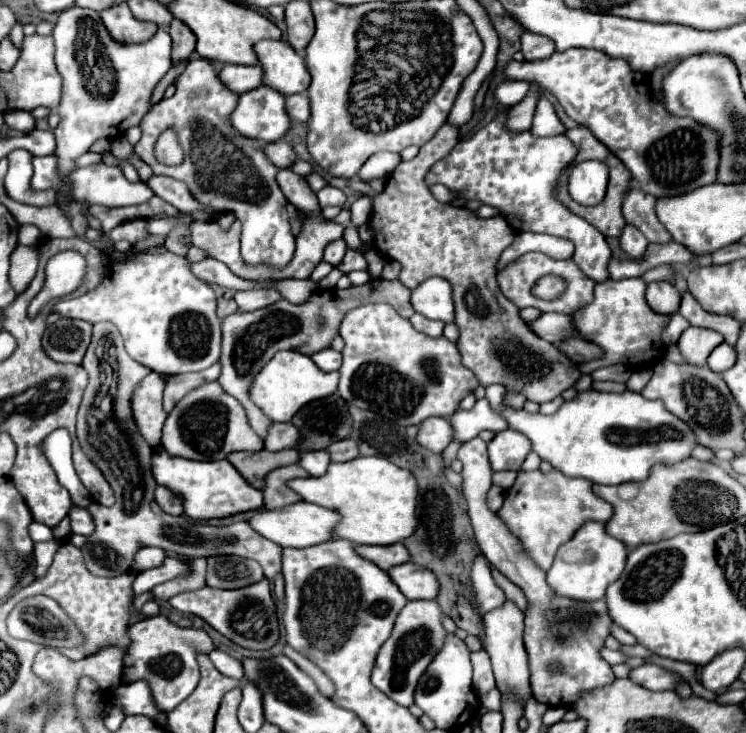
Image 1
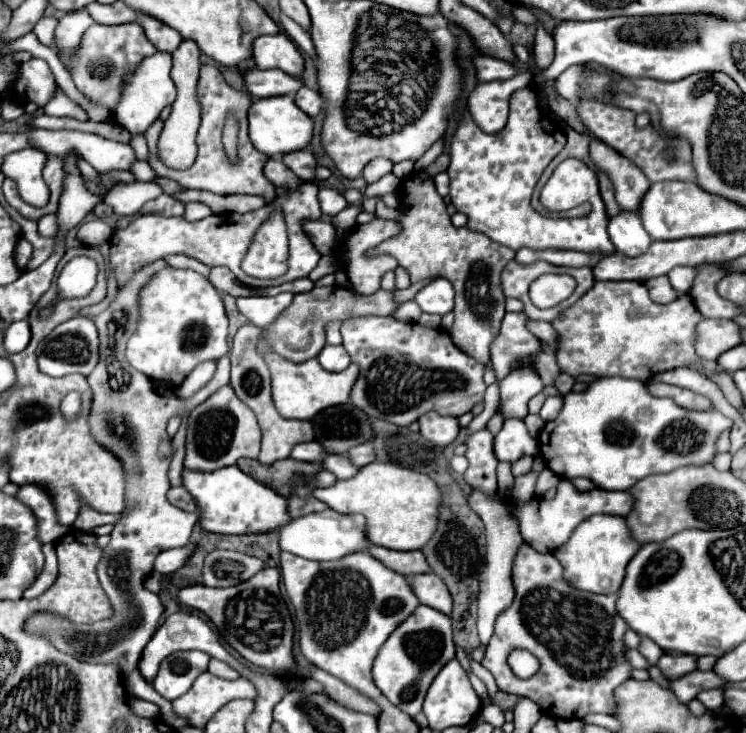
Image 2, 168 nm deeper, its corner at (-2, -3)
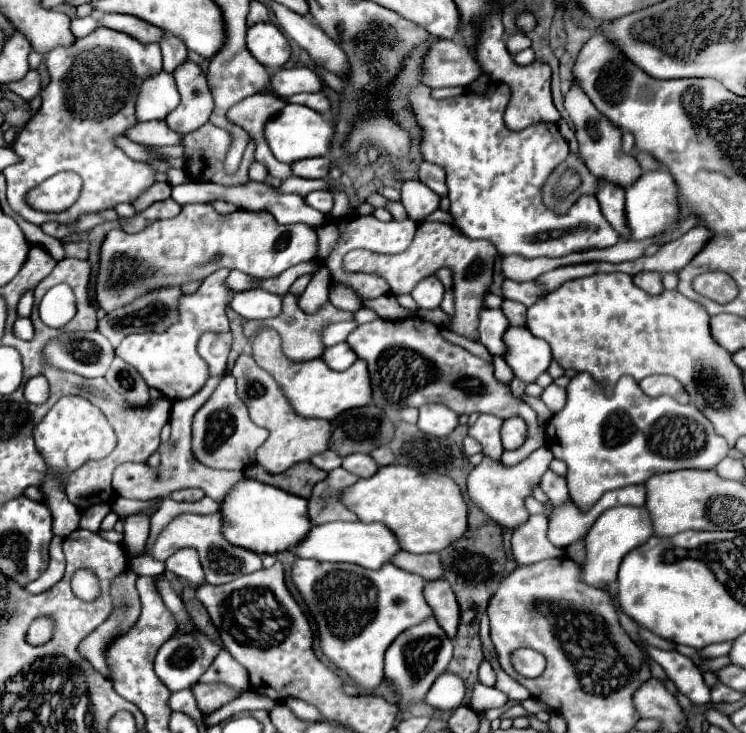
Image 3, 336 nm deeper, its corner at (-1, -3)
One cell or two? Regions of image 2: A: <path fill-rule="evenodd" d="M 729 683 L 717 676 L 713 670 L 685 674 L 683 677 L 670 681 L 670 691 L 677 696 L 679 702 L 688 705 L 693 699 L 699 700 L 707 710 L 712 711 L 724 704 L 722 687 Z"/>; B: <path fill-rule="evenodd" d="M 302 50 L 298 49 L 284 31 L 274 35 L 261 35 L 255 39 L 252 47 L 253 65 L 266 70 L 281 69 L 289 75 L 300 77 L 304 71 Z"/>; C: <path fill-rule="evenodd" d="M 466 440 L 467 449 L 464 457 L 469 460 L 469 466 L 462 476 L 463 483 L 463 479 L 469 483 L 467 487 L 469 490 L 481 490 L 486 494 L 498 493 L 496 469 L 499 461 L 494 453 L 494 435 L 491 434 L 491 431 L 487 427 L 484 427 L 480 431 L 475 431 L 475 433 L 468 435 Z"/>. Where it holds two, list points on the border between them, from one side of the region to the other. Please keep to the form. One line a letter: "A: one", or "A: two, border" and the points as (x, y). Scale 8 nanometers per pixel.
A: two, border (721, 688), (704, 689), (696, 698)
B: one
C: one

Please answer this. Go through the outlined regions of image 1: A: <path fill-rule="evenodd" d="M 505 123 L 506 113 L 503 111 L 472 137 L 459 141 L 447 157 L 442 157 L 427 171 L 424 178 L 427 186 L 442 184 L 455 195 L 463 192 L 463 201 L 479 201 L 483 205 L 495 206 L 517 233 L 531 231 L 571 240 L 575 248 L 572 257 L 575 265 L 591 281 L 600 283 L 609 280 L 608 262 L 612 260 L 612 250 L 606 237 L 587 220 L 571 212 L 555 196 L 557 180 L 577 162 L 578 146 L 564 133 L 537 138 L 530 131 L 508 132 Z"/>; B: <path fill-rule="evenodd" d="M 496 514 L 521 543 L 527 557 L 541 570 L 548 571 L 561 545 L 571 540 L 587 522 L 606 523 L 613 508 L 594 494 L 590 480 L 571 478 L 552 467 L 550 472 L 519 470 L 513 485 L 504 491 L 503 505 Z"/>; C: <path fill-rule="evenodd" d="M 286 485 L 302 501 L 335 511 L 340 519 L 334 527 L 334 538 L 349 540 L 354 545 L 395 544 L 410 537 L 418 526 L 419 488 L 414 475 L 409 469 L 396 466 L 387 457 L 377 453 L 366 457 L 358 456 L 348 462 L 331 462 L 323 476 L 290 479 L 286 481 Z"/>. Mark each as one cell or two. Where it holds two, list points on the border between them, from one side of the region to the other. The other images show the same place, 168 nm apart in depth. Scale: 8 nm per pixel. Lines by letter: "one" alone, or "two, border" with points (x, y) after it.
A: one
B: one
C: one

